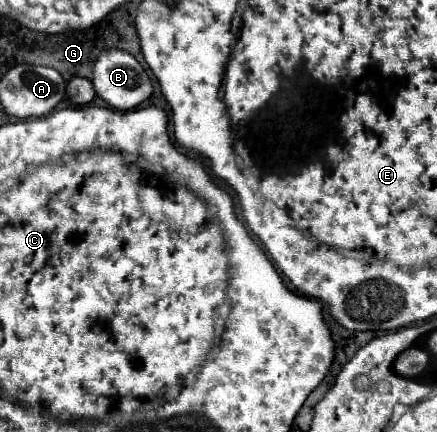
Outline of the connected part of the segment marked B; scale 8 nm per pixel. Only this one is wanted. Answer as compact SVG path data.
M106 49L100 53L100 57L94 63L92 83L98 97L102 97L112 109L118 109L118 111L130 111L138 107L142 101L146 101L154 93L152 79L144 71L144 67L130 53L120 49Z

